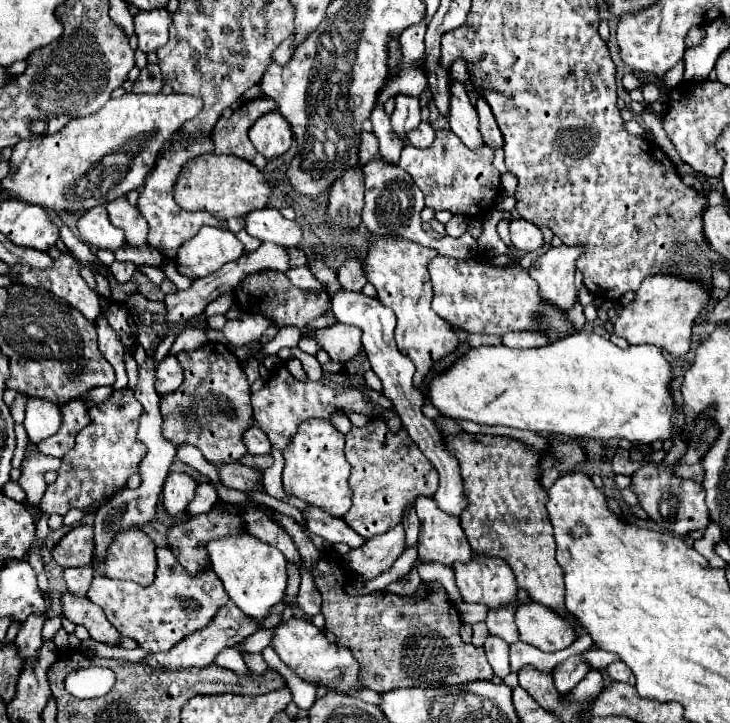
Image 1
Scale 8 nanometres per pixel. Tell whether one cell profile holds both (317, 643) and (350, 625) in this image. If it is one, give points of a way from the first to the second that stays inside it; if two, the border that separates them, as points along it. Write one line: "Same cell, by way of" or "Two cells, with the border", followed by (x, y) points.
Two cells, with the border (336, 642), (339, 646), (349, 647), (353, 651), (354, 657), (361, 663), (361, 682), (363, 683), (364, 687)

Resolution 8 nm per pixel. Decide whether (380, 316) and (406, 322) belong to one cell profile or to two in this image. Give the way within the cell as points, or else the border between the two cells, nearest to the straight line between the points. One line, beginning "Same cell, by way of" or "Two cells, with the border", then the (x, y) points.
Two cells, with the border (376, 297), (395, 313), (396, 328), (394, 337), (397, 348), (401, 354), (408, 356), (413, 361), (416, 368), (413, 384), (415, 388), (422, 389)

